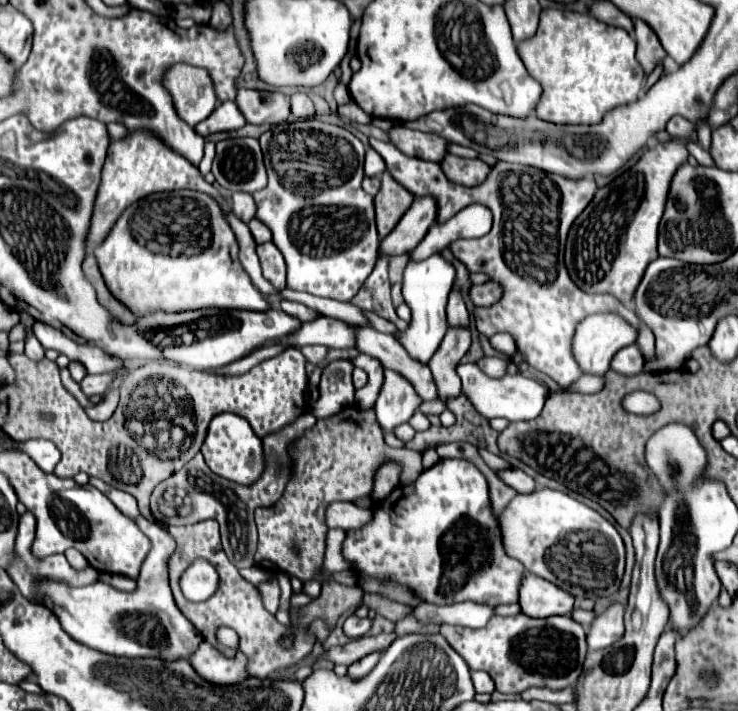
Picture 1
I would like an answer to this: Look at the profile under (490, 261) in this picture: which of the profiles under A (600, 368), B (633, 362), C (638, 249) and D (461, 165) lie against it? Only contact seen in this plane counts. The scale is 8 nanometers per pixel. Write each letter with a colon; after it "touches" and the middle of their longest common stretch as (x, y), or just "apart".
A: touches (593, 314)
B: touches (641, 352)
C: touches (607, 293)
D: touches (462, 184)

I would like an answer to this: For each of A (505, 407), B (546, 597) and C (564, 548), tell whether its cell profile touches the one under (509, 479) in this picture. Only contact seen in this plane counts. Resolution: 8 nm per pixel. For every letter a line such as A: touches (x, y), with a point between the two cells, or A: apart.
A: apart
B: apart
C: touches (528, 491)

